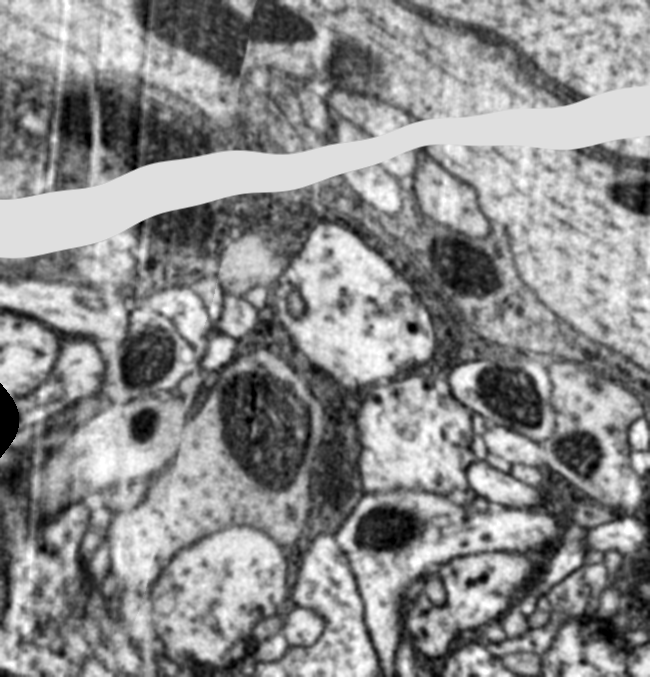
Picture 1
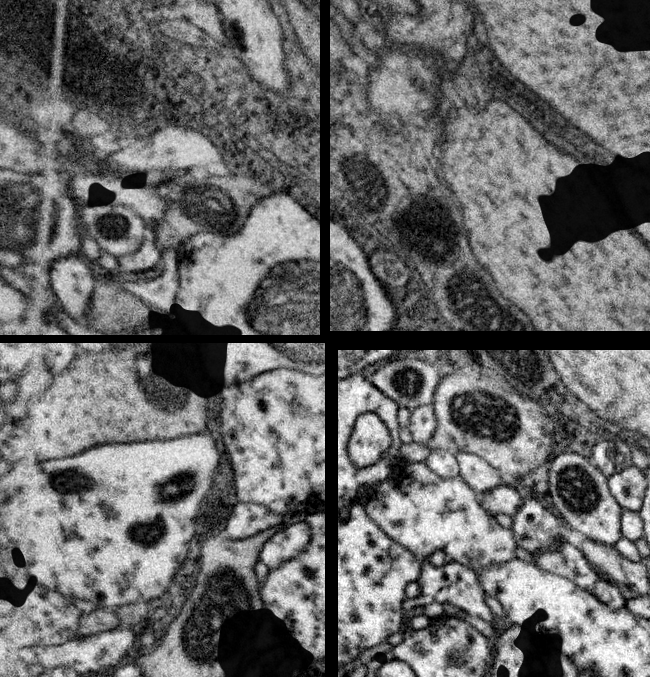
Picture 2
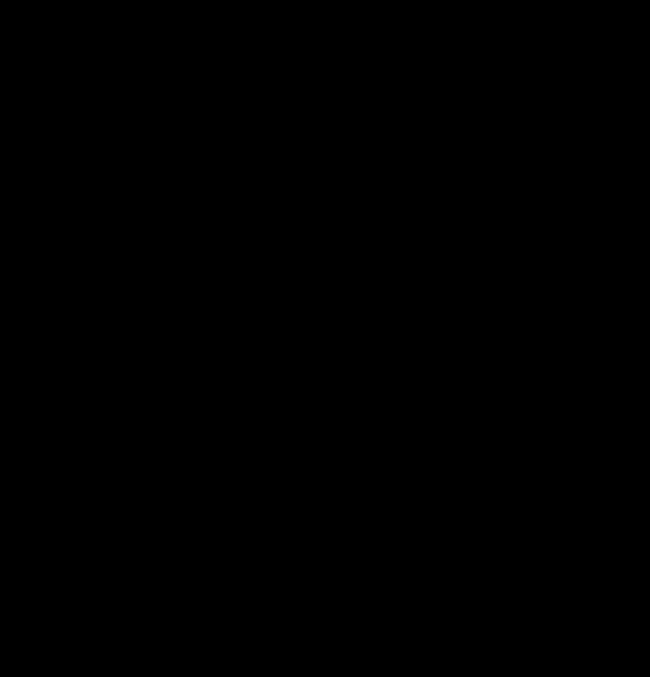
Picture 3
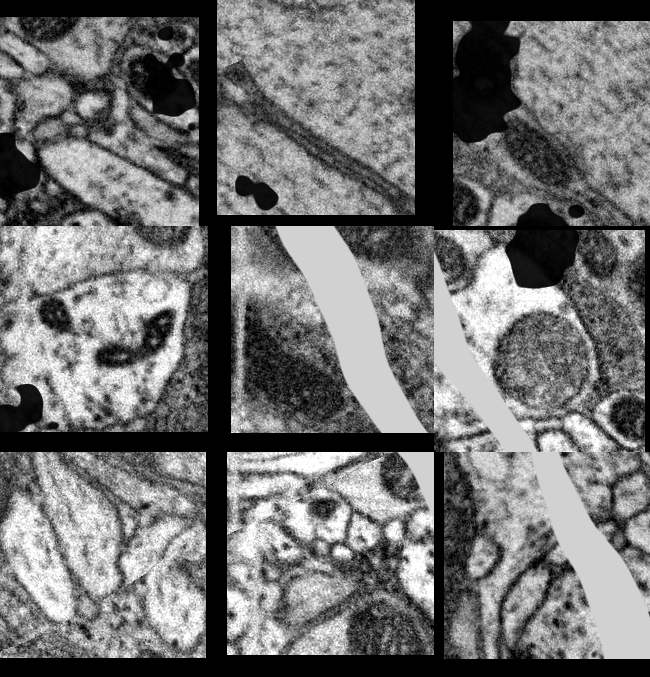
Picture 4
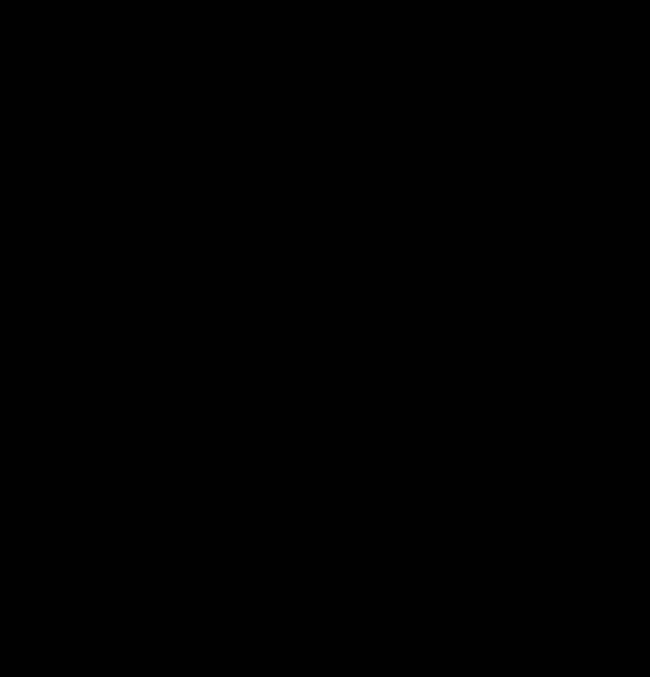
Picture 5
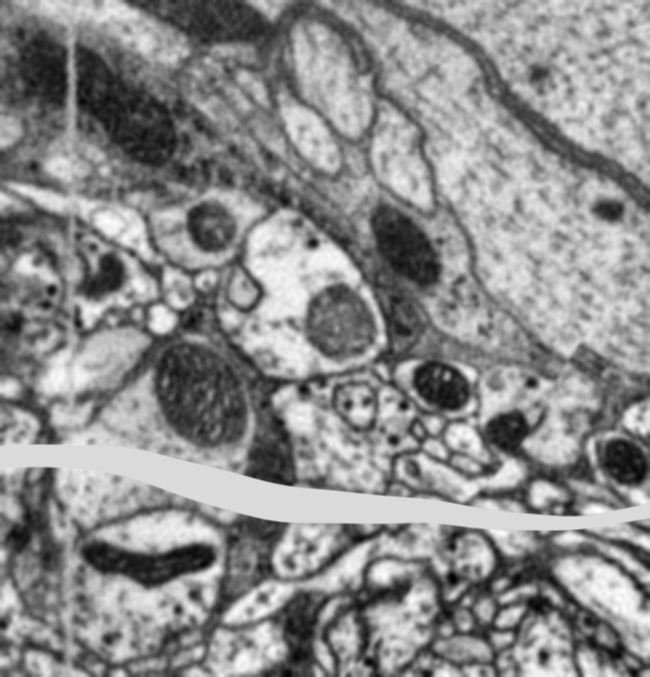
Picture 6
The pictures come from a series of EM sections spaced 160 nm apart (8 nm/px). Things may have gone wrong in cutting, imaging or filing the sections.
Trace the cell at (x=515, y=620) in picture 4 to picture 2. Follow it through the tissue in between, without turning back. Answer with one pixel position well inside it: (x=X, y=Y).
(x=293, y=538)

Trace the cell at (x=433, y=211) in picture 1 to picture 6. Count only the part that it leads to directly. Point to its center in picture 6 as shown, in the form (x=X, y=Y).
(x=395, y=152)

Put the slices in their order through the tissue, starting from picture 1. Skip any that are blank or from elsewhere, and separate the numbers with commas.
1, 6, 4, 2

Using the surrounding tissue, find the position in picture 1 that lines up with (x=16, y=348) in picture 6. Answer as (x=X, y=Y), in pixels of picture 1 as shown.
(x=64, y=421)

